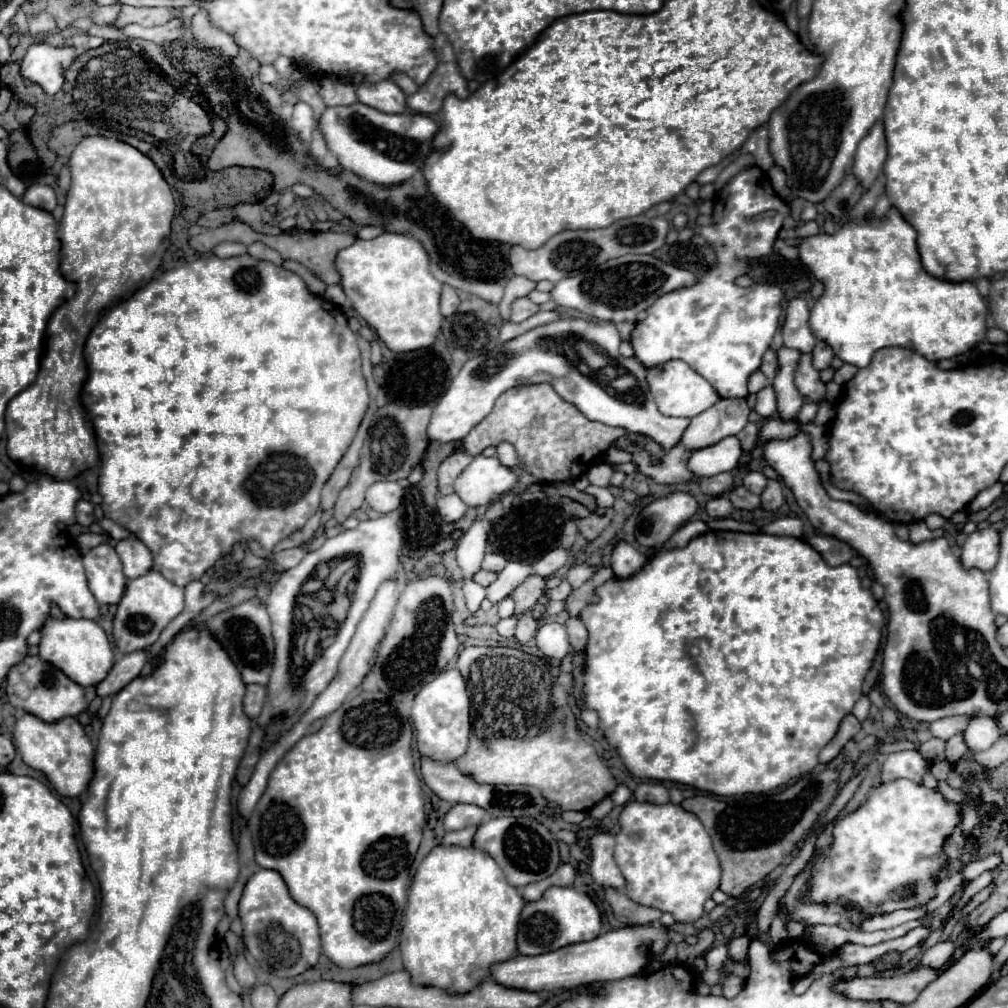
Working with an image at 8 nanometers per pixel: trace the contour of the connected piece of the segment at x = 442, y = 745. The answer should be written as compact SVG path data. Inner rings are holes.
M443 670L433 682L425 684L413 704L413 724L417 730L419 754L437 762L455 762L467 752L469 742L469 694L459 670Z

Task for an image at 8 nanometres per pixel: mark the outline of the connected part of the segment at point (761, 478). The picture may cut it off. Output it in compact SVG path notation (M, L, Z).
M747 472L743 478L743 486L753 494L761 494L765 484L767 484L767 476L763 472Z

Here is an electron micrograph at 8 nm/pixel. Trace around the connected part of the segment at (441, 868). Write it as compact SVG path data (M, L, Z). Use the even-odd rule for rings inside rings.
M437 846L433 848L413 876L409 900L405 908L405 922L401 930L401 958L413 984L435 986L447 994L469 994L483 980L491 976L491 966L517 956L517 926L525 900L517 888L505 882L501 868L489 854L473 848Z

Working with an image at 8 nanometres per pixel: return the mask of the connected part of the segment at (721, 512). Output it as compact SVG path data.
M717 496L707 502L707 514L711 518L727 518L733 514L733 510L735 510L735 506L731 504L731 500L727 496Z

